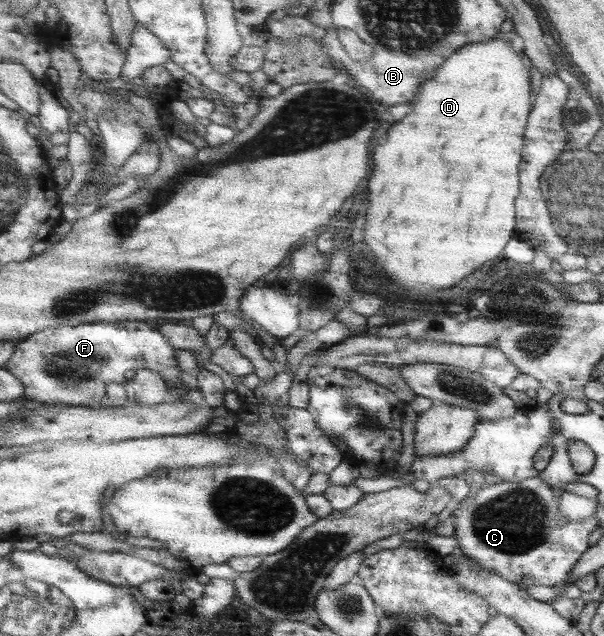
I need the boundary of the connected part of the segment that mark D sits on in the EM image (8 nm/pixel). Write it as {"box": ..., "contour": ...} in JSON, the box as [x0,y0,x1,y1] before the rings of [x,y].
{"box":[364,36,534,297],"contour":[[[496,36],[487,43],[473,43],[471,47],[463,47],[463,51],[457,51],[455,55],[451,55],[451,59],[447,59],[447,65],[443,64],[430,79],[431,83],[422,85],[423,91],[420,89],[419,95],[415,99],[415,111],[409,113],[409,117],[405,117],[401,123],[397,123],[389,131],[385,145],[375,147],[375,171],[368,181],[369,207],[367,207],[364,242],[369,245],[369,249],[375,257],[375,265],[381,267],[379,276],[387,278],[387,283],[383,283],[383,286],[391,288],[392,293],[409,291],[409,293],[417,293],[423,297],[433,297],[437,291],[451,289],[475,271],[483,268],[485,261],[497,261],[497,257],[501,255],[505,245],[516,235],[516,199],[520,193],[519,163],[522,163],[522,151],[525,147],[527,117],[530,117],[534,105],[531,105],[533,89],[531,89],[529,69],[523,61],[525,53],[521,49],[513,47],[507,40],[508,37]]]}

